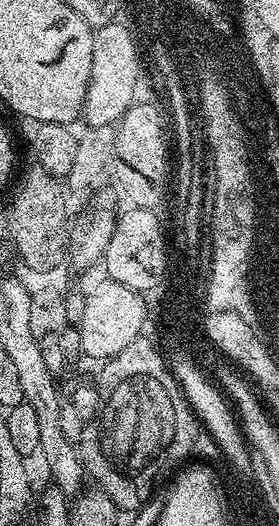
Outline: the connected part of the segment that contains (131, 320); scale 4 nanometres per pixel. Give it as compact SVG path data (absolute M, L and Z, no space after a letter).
M102 279L99 285L91 287L90 294L86 293L84 298L83 319L76 328L83 354L87 358L95 357L98 363L105 362L118 352L124 351L137 337L143 336L148 325L146 299L143 294L124 287L124 283Z

